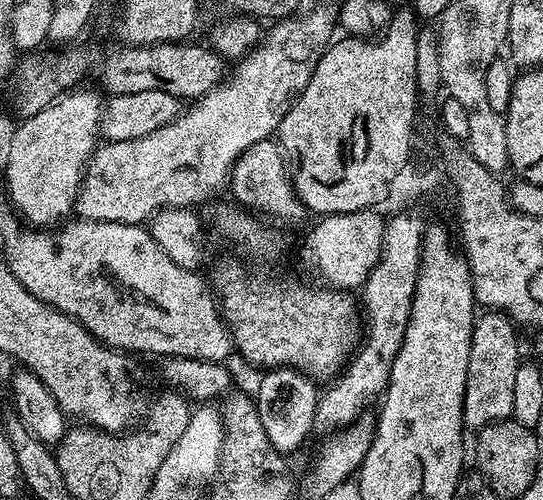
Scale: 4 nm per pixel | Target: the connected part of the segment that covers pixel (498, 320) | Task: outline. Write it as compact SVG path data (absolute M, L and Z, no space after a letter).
M484 311L472 326L470 367L466 371L464 392L464 424L469 430L479 431L496 421L512 417L514 407L514 379L522 364L517 326L507 313Z

